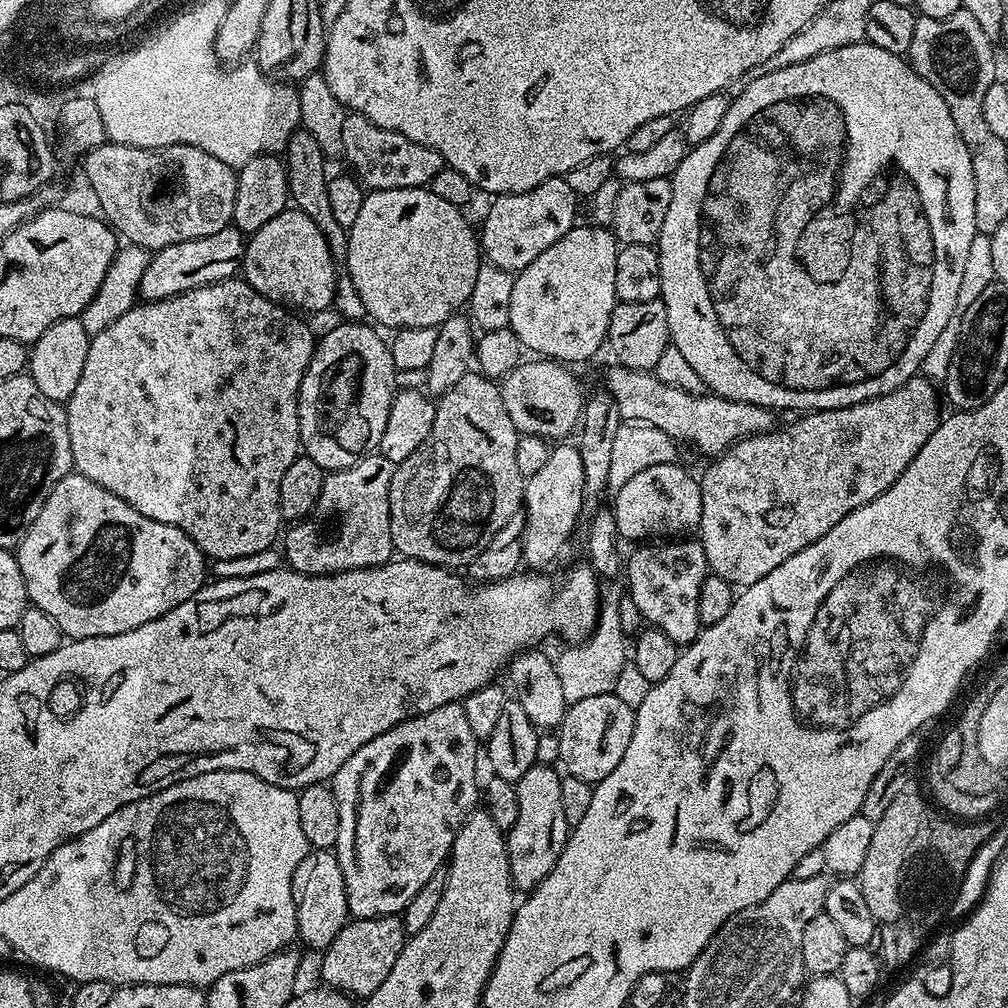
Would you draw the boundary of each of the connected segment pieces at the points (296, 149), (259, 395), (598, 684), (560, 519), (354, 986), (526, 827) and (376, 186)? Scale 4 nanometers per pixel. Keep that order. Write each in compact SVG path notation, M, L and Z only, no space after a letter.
M303 128L292 133L284 151L285 167L288 170L288 194L295 211L306 214L310 222L322 230L322 238L332 255L333 265L344 266L348 262L348 229L334 222L334 214L330 211L330 194L328 181L330 172L324 169L326 157L313 136Z
M243 278L198 286L194 290L186 290L182 294L161 300L138 302L133 308L126 310L126 314L122 314L118 322L110 322L106 330L91 337L82 376L67 400L73 469L79 475L90 478L90 482L98 482L98 486L110 490L110 494L118 494L118 498L138 510L138 514L182 530L182 534L193 540L205 557L213 561L246 558L246 554L258 554L258 550L273 547L282 532L278 486L282 486L282 474L286 474L286 466L290 466L290 462L294 462L302 452L300 387L312 361L317 341L307 323L299 318L301 319L295 311L289 310L285 305L258 294L258 290L250 287Z
M622 572L607 576L606 579L603 581L603 584L601 585L599 618L596 620L596 626L594 631L584 641L579 641L573 643L572 645L569 645L568 647L565 647L568 649L566 649L560 656L557 655L555 665L562 683L562 694L565 695L566 700L569 702L569 704L576 704L578 701L581 701L585 698L598 697L598 695L600 694L613 693L617 689L615 687L617 686L620 680L620 676L624 670L624 664L626 668L626 663L628 660L628 641L626 642L626 640L628 640L628 636L627 633L625 633L622 630L622 622L621 618L619 617L619 607L621 605L622 598L626 595L627 595L627 577Z
M569 442L557 443L555 447L549 451L548 457L546 458L546 463L543 464L543 466L540 467L533 476L527 477L524 482L524 502L522 505L522 512L524 515L524 539L520 542L520 545L522 546L521 561L523 561L523 563L532 570L547 569L544 567L546 567L547 564L550 563L551 560L563 550L564 543L566 543L567 540L571 538L572 531L575 530L576 523L578 523L580 520L580 514L584 514L586 510L584 506L584 479L582 478L582 458L580 457L580 450L575 443L568 443Z
M399 915L349 919L344 928L338 930L334 942L323 949L320 976L324 980L321 981L353 998L367 998L382 986L382 982L386 982L386 974L394 970L394 962L398 962L398 954L402 954L405 939L404 922Z
M536 763L533 768L526 770L526 774L522 774L520 780L515 781L518 819L506 834L506 839L512 887L524 894L537 888L542 878L554 870L554 862L558 862L568 841L570 825L566 822L566 814L562 814L562 776L556 771L555 767Z
M348 112L342 122L342 150L343 159L348 160L356 179L365 189L374 192L429 187L434 174L446 166L438 150L430 150L430 146L406 138L406 134L386 130L357 112Z

